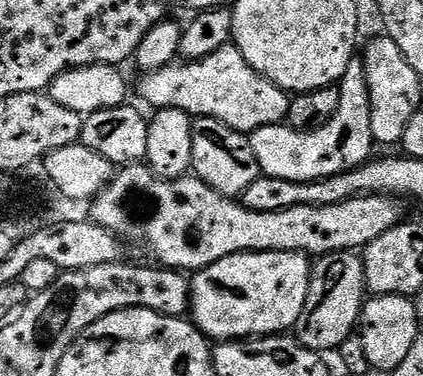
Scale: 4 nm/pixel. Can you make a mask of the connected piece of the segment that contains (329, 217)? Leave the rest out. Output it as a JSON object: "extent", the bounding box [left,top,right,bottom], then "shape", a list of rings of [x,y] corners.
{"extent":[92,163,404,274],"shape":[[[145,163],[132,164],[115,171],[114,178],[110,181],[107,188],[100,195],[94,197],[92,207],[94,207],[94,216],[92,215],[93,223],[100,225],[104,230],[108,230],[118,237],[119,241],[126,243],[127,240],[130,244],[146,243],[147,250],[158,259],[155,261],[161,267],[181,270],[186,274],[199,272],[201,268],[207,268],[216,262],[220,262],[220,258],[228,258],[232,254],[240,254],[241,252],[300,252],[307,258],[321,258],[333,252],[365,250],[369,244],[376,242],[376,238],[380,238],[380,234],[392,230],[398,224],[403,223],[404,220],[404,216],[402,216],[403,205],[392,196],[357,196],[348,202],[340,202],[336,206],[292,206],[288,210],[257,212],[256,210],[248,210],[246,205],[237,199],[221,196],[214,188],[209,188],[204,181],[198,179],[193,174],[181,176],[178,180],[162,180]]]}

